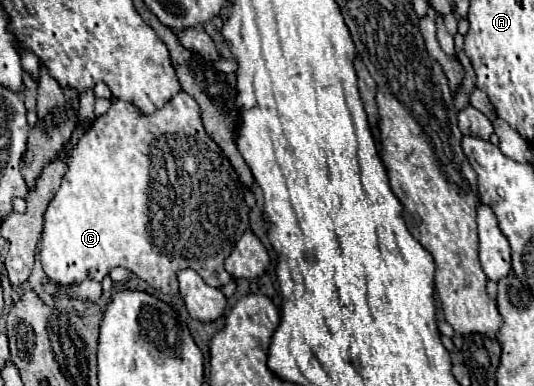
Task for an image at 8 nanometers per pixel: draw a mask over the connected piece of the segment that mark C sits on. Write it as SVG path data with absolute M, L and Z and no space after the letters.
M181 90L170 103L166 103L166 107L154 111L152 115L140 115L136 111L132 111L132 105L128 101L120 101L114 99L112 107L108 113L96 117L92 121L92 125L88 127L88 131L84 133L84 137L80 139L80 143L76 145L76 149L72 151L72 157L68 157L68 169L62 177L60 189L54 193L54 197L50 199L46 211L44 211L44 229L42 229L42 249L38 253L38 259L42 263L44 273L48 275L48 279L56 285L72 285L72 283L80 283L86 277L94 279L94 281L102 281L112 269L116 267L126 267L130 269L138 279L146 281L150 287L154 287L156 291L162 293L178 293L178 281L176 281L176 271L180 269L194 269L200 273L200 277L210 285L210 287L224 287L226 283L232 281L232 275L226 273L224 269L224 259L232 253L236 241L244 235L244 231L250 227L248 223L248 209L244 205L244 189L240 189L240 181L238 175L234 171L234 167L230 163L226 163L226 157L222 155L220 147L206 135L202 121L200 121L200 107L198 103Z

